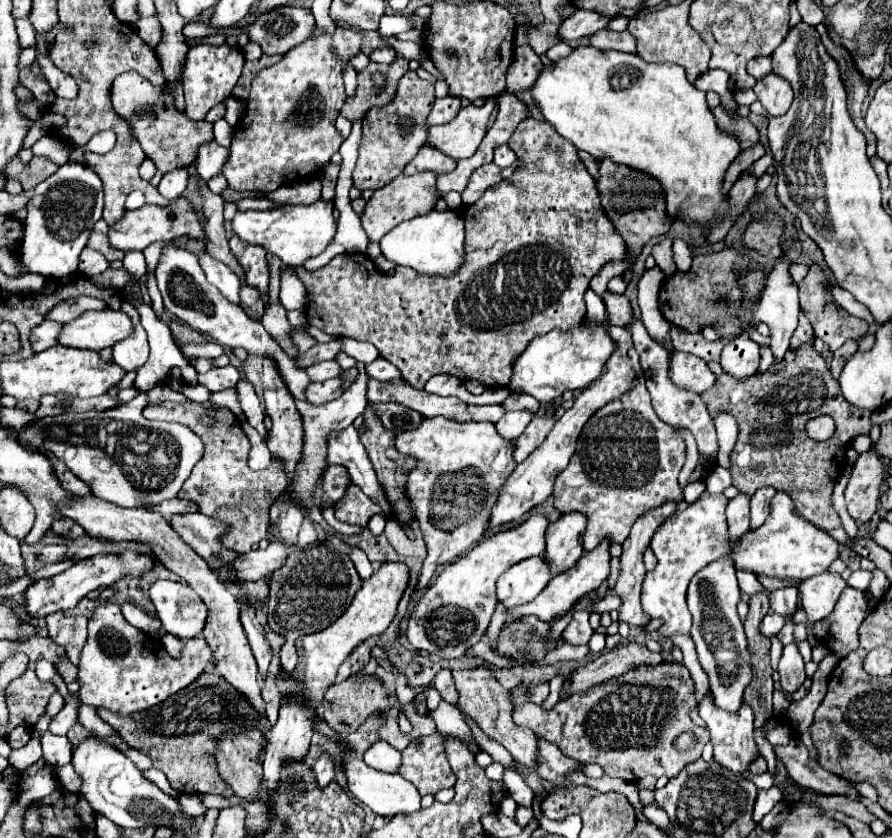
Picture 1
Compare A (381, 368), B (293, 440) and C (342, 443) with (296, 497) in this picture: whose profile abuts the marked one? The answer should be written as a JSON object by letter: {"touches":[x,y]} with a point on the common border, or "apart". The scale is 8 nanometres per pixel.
{"A":{"touches":[365,371]},"B":{"touches":[302,436]},"C":{"touches":[328,440]}}

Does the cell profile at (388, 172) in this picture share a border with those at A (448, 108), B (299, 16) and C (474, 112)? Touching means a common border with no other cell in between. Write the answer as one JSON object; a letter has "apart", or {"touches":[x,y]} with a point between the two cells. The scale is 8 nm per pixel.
{"A":{"touches":[432,107]},"B":"apart","C":{"touches":[425,135]}}

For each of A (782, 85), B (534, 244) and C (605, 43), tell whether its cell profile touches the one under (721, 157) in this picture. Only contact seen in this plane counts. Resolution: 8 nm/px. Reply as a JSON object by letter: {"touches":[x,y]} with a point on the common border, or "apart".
{"A":"apart","B":{"touches":[560,134]},"C":{"touches":[611,49]}}

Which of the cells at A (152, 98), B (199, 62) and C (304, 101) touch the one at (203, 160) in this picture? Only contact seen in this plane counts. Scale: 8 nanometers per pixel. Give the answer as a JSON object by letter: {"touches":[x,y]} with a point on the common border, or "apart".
{"A":{"touches":[201,145]},"B":"apart","C":{"touches":[225,163]}}

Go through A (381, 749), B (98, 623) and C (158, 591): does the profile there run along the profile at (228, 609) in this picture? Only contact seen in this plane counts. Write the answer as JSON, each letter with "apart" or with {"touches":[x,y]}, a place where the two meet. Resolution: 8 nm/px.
{"A":"apart","B":{"touches":[209,646]},"C":{"touches":[200,599]}}

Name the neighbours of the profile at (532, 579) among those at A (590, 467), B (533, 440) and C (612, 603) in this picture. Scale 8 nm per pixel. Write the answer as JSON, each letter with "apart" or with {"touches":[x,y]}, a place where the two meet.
{"A":"apart","B":"apart","C":"apart"}

